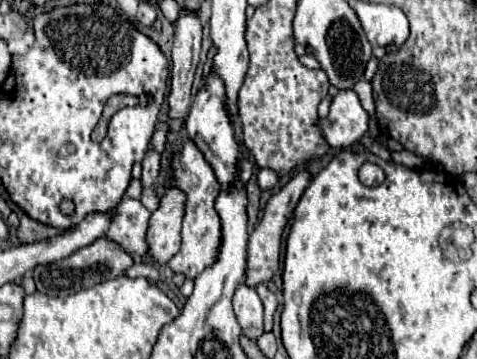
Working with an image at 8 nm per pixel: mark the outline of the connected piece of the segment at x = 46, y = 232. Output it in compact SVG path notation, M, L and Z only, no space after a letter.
M21 215L21 225L17 227L17 239L21 243L35 243L35 241L41 241L41 239L49 239L49 237L55 237L55 235L61 235L63 231L61 229L55 229L55 227L49 227L49 225L43 225L39 221L33 221L31 217L27 215Z

